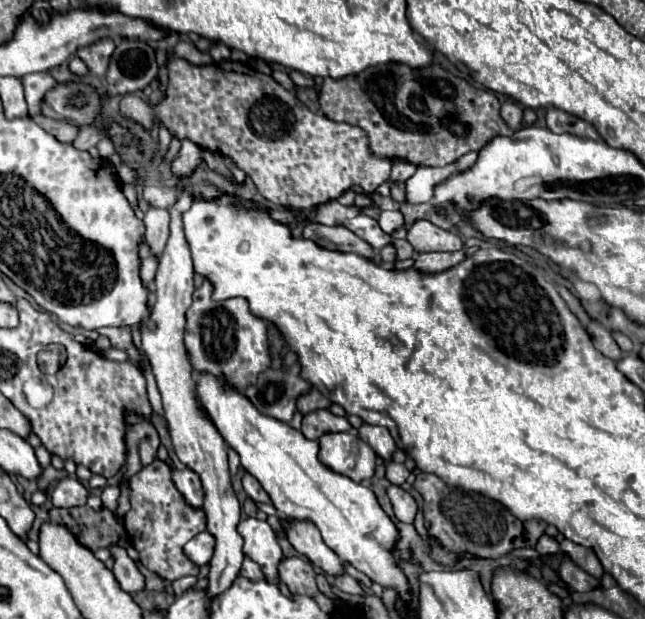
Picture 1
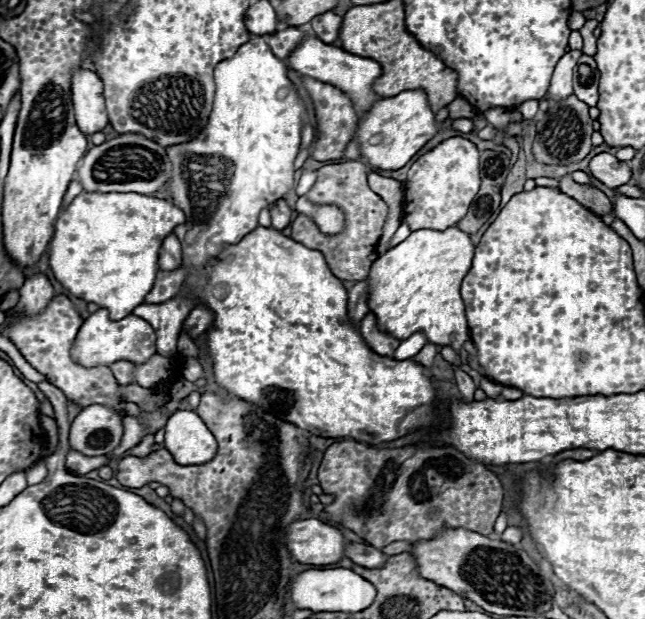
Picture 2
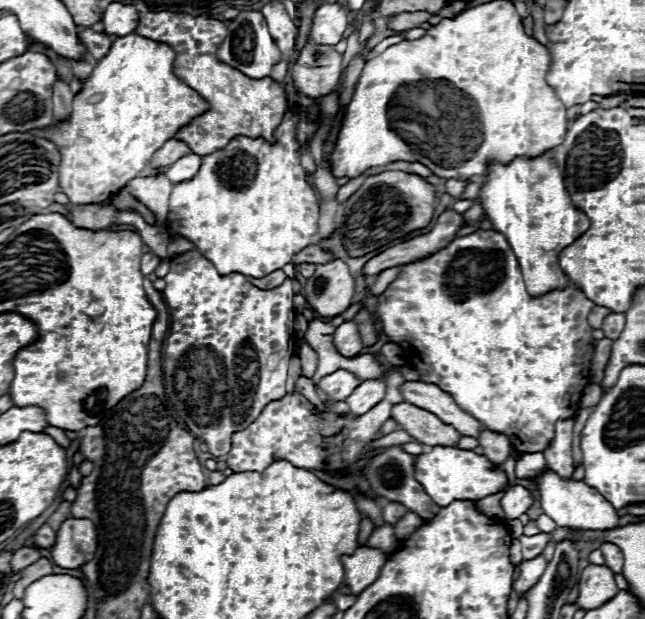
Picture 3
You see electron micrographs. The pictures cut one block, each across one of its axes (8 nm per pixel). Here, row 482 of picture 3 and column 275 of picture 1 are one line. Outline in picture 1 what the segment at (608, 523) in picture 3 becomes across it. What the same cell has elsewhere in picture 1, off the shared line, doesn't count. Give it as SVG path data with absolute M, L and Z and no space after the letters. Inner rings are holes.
M244 518L238 524L238 534L244 538L244 554L262 568L264 578L270 584L278 586L278 564L282 560L282 548L270 524L256 518Z

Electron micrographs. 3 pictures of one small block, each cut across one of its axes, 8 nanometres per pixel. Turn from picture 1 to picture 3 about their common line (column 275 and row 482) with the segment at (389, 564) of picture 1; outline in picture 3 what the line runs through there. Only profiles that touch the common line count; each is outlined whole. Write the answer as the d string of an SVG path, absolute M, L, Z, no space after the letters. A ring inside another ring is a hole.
M434 446L430 452L418 454L414 476L438 506L448 506L454 500L480 500L508 484L504 470L494 468L486 456L478 456L472 450L460 450L452 446Z

